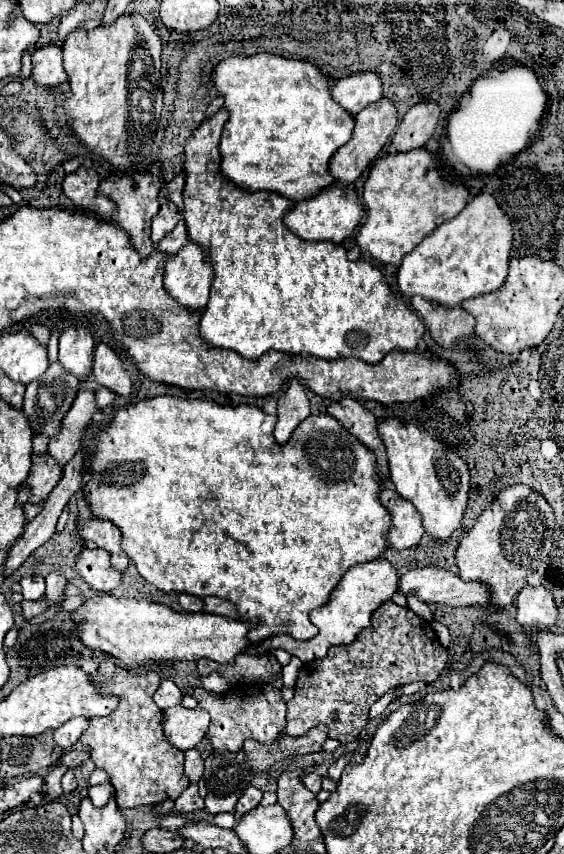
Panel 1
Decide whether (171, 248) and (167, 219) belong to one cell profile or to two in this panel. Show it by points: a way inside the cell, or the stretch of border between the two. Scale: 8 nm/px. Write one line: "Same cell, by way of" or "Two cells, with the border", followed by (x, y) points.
Two cells, with the border (158, 243), (164, 239), (164, 236), (172, 232), (182, 219)

